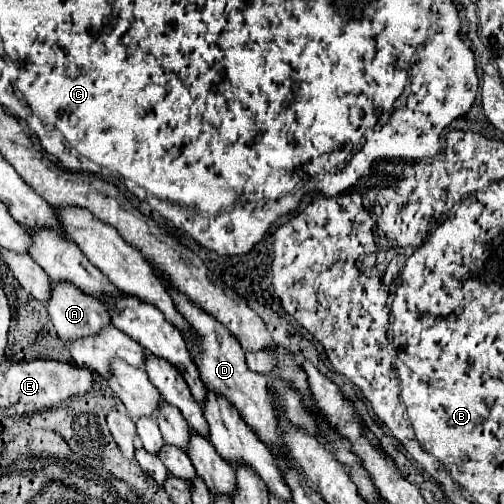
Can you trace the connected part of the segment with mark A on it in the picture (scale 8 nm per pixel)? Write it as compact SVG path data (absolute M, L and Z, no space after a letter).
M52 282L48 314L58 336L68 344L90 334L100 334L112 324L110 314L100 306L98 300L86 296L66 282Z

